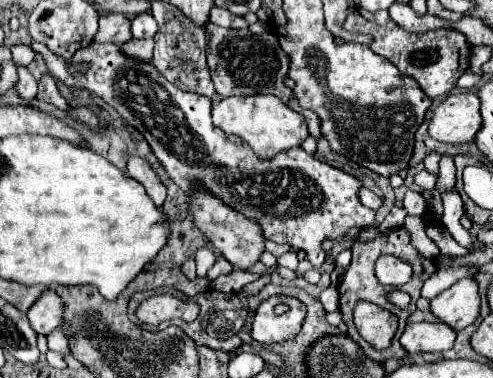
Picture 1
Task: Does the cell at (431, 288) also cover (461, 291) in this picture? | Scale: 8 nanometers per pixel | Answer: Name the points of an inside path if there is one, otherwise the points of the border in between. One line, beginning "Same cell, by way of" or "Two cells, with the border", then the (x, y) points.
Two cells, with the border (431, 299), (434, 299), (436, 296), (439, 296), (444, 290), (450, 288), (452, 284), (458, 282), (458, 280), (461, 280), (465, 277), (473, 277)

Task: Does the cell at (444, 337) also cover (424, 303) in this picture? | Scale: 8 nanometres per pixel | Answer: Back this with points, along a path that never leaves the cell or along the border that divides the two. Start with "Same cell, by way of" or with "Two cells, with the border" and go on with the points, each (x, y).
Two cells, with the border (407, 323), (434, 323), (439, 321)

